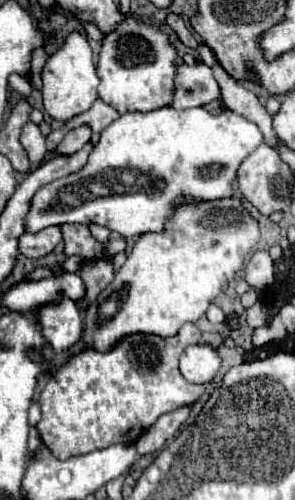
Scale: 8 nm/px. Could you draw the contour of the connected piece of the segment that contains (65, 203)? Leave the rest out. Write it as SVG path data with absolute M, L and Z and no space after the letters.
M163 107L149 113L125 113L101 133L99 143L81 171L45 185L33 197L31 211L27 213L27 231L37 233L43 227L63 223L95 223L109 227L127 239L147 231L163 233L165 221L175 215L177 197L193 197L197 203L233 197L239 165L261 143L263 135L259 127L229 109L223 109L221 115L211 115L205 107L185 111Z

